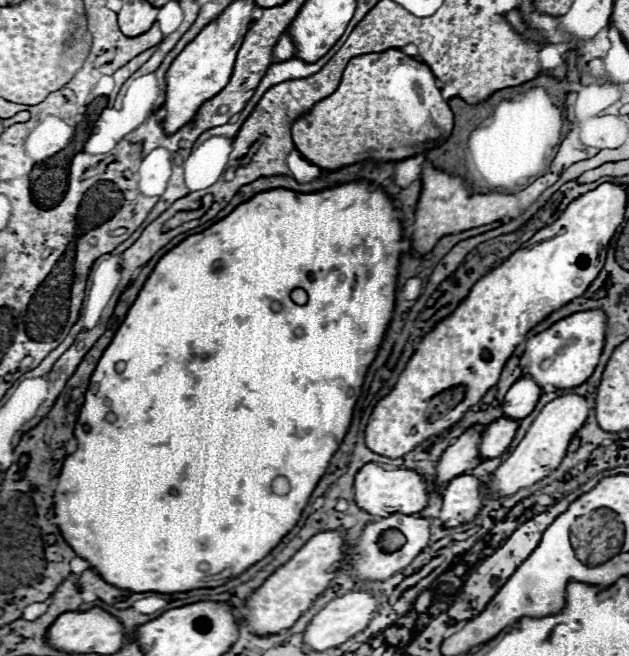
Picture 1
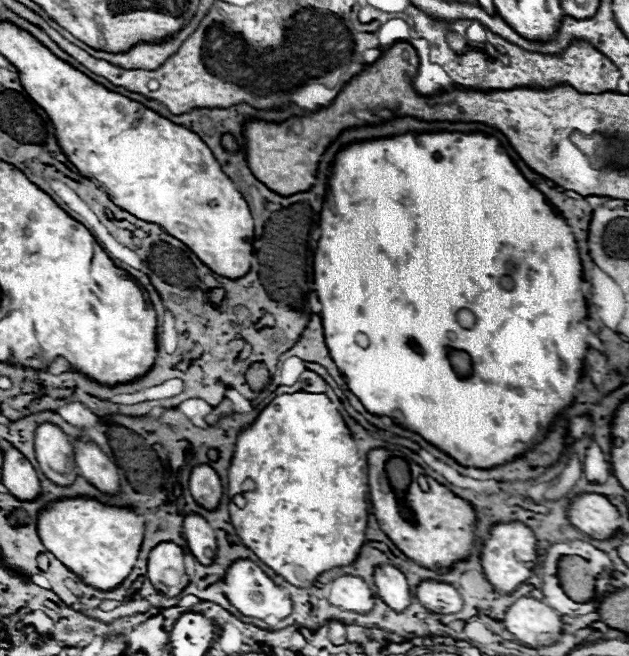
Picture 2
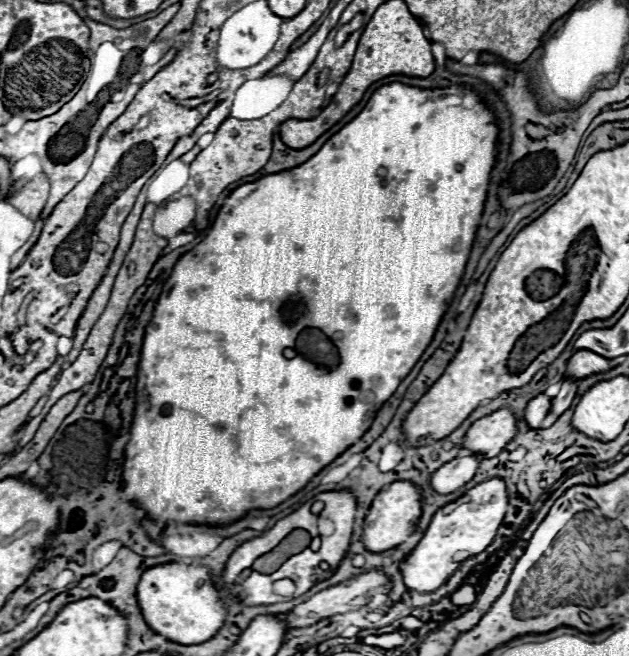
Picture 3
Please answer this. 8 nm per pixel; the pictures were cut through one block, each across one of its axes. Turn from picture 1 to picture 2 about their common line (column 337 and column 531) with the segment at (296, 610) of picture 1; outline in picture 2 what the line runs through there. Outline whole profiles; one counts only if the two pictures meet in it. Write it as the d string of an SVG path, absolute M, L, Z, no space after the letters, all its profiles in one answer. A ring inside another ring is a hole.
M522 522L496 524L482 548L482 568L488 582L502 594L512 594L520 584L532 576L532 568L538 564L538 540L534 532Z

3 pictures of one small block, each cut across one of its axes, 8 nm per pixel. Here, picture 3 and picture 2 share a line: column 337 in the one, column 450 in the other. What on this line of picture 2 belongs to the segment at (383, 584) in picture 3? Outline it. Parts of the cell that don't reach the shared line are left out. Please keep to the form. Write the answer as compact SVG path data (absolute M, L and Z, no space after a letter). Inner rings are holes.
M422 582L416 598L432 614L456 614L462 610L462 596L450 584Z

